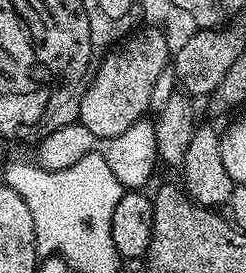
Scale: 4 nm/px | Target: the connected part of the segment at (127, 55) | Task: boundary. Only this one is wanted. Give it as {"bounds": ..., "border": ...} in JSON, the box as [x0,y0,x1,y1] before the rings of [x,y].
{"bounds":[78,25,170,138],"border":[[[144,25],[133,30],[119,46],[104,56],[100,66],[96,68],[92,82],[88,84],[86,93],[82,97],[78,122],[99,138],[118,137],[122,133],[126,133],[126,129],[130,129],[130,125],[134,125],[139,119],[143,119],[149,114],[154,85],[161,83],[165,78],[164,70],[167,72],[169,67],[170,48],[163,30],[159,26],[153,25]]]}

